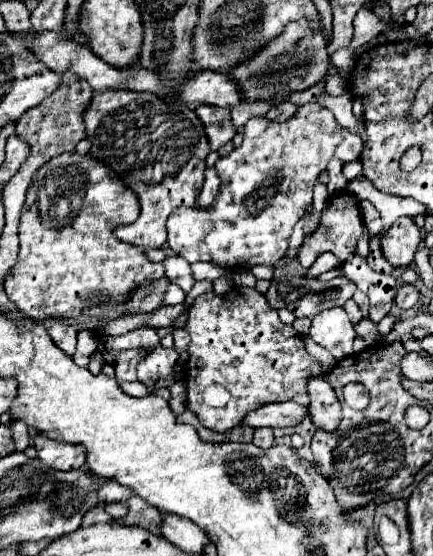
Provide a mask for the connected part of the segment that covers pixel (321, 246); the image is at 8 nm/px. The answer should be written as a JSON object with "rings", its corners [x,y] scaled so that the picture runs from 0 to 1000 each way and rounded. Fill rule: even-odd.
{"rings":[[[788,342],[769,356],[760,356],[755,374],[741,381],[741,396],[737,396],[732,414],[704,424],[704,432],[700,432],[700,439],[695,439],[695,446],[686,453],[686,468],[691,468],[691,475],[700,482],[714,482],[741,453],[764,450],[788,471],[797,471],[820,453],[820,442],[824,442],[829,428],[843,424],[843,421],[852,421],[852,414],[848,414],[848,406],[843,406],[843,399],[834,392],[834,378],[829,378],[824,356],[806,342]],[[764,371],[783,371],[783,374],[778,378],[760,378]]]}

